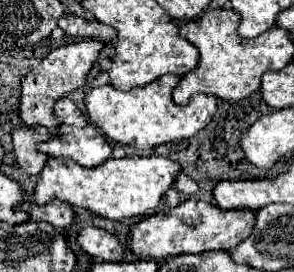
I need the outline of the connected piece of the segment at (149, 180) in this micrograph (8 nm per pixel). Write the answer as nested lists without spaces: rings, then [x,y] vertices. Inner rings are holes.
[[[124,157],[124,159],[108,159],[98,167],[86,169],[72,159],[48,159],[44,169],[38,175],[34,187],[34,203],[46,205],[52,199],[60,199],[70,203],[72,207],[88,209],[94,215],[104,219],[122,221],[130,217],[140,217],[152,213],[166,189],[172,187],[174,177],[180,173],[180,165],[166,157]]]

